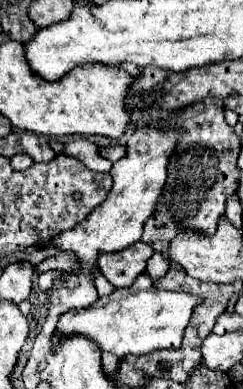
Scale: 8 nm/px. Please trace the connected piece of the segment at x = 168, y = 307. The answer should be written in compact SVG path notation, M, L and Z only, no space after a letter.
M140 273L134 285L124 289L114 289L108 297L100 297L96 303L72 309L64 313L58 321L56 335L52 337L52 345L58 347L66 337L84 335L92 339L100 351L108 351L116 357L126 355L146 355L158 349L178 349L182 343L184 329L190 321L192 309L202 299L198 295L184 292L160 292L150 281L146 273Z

